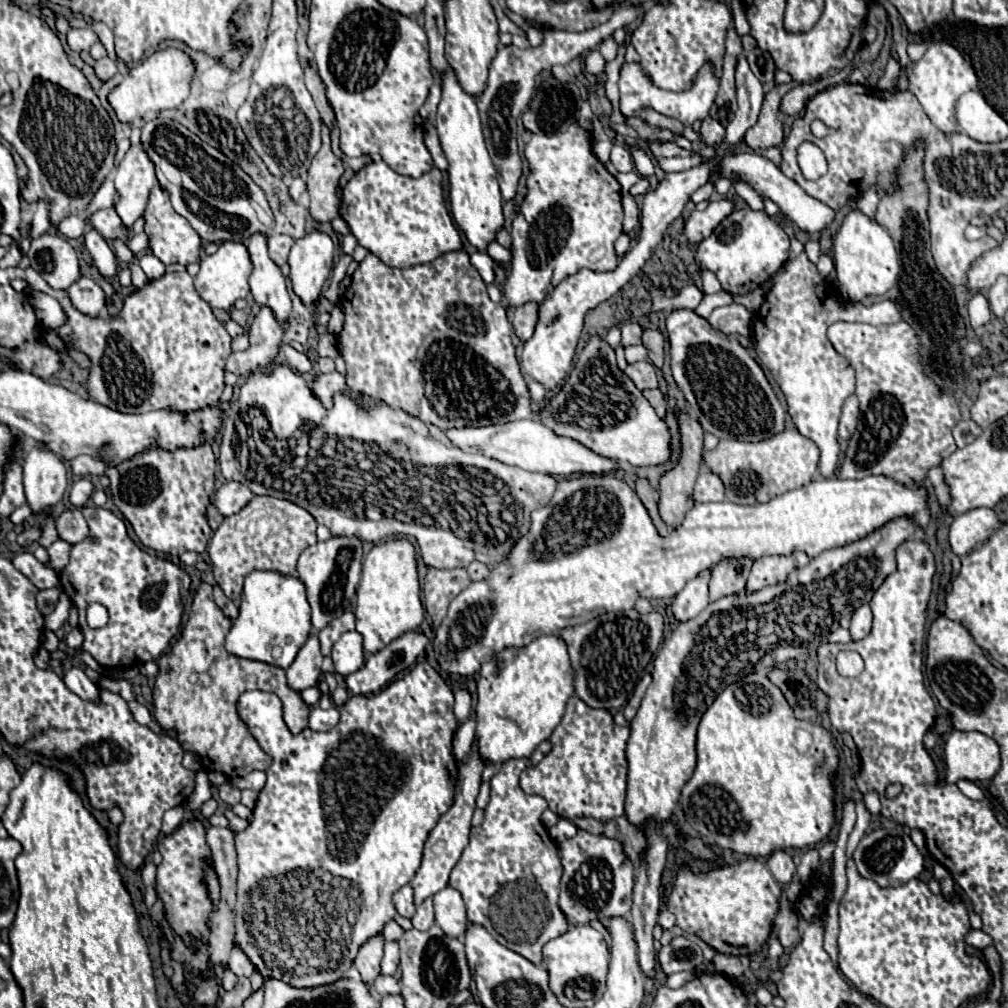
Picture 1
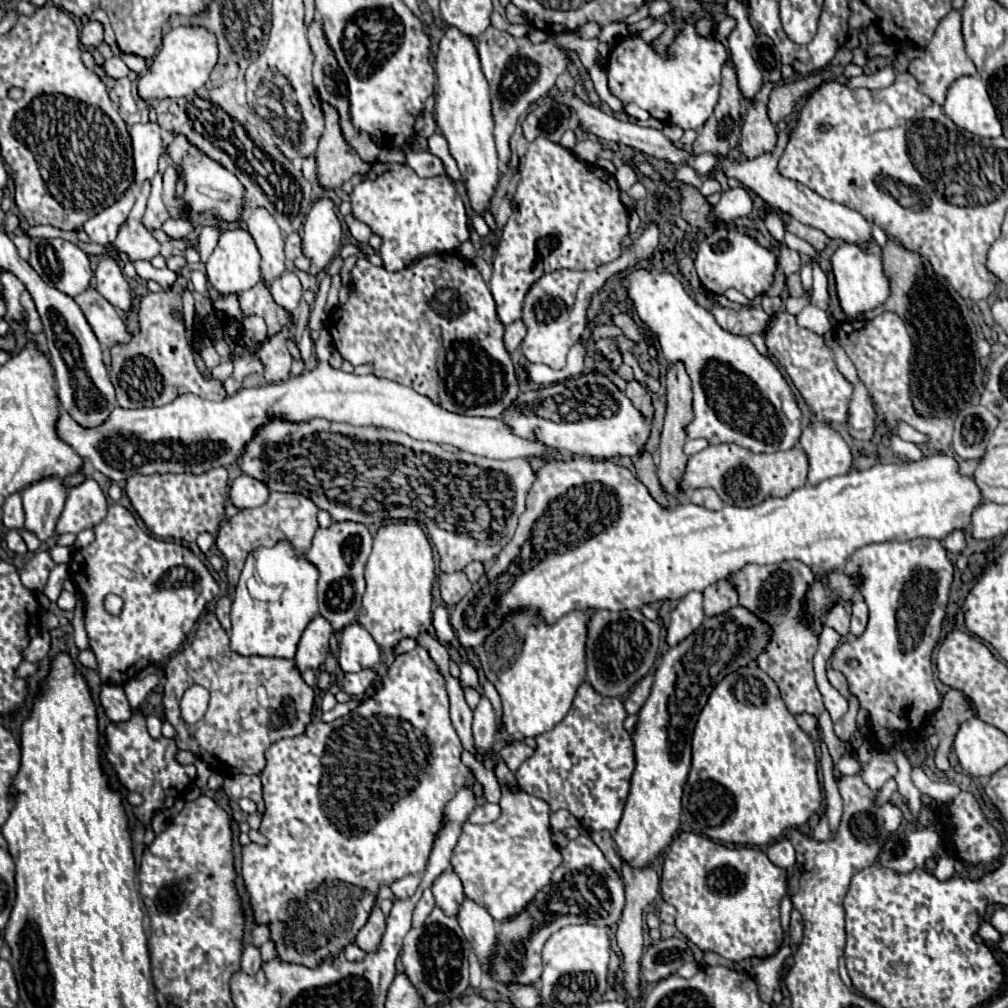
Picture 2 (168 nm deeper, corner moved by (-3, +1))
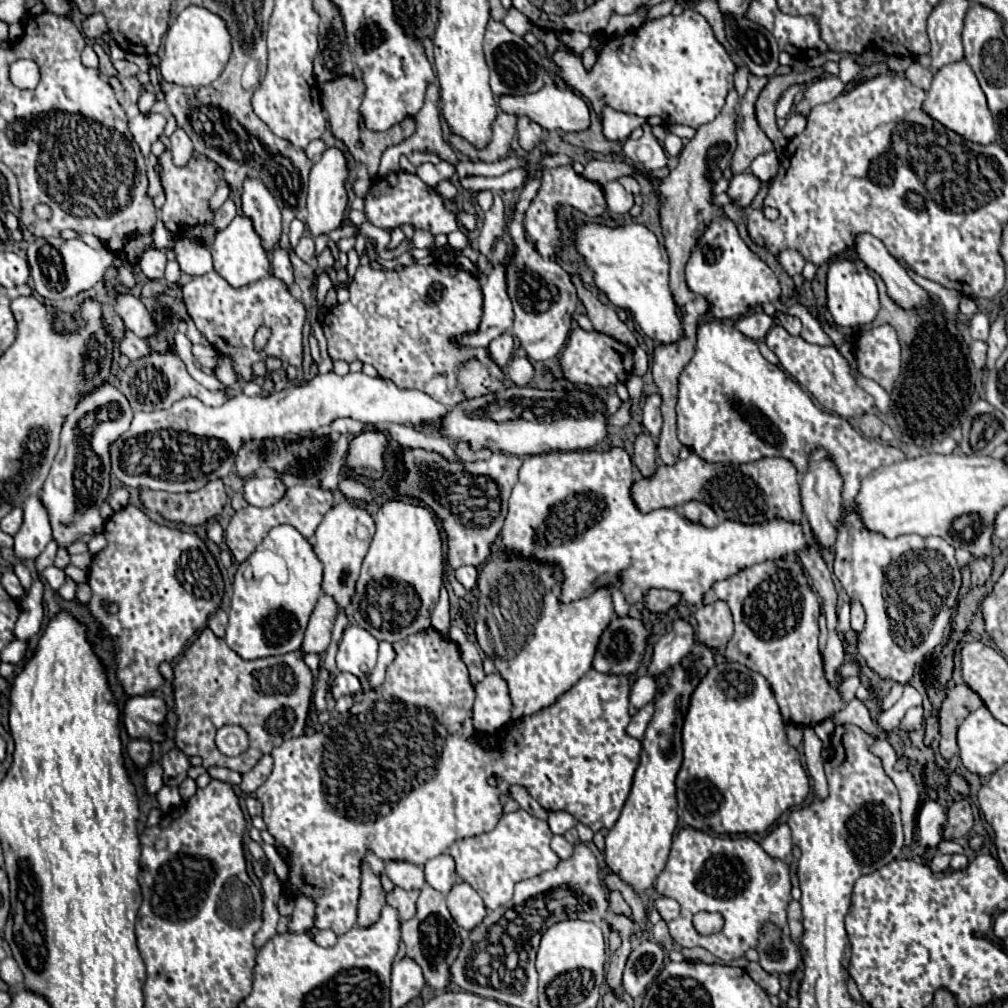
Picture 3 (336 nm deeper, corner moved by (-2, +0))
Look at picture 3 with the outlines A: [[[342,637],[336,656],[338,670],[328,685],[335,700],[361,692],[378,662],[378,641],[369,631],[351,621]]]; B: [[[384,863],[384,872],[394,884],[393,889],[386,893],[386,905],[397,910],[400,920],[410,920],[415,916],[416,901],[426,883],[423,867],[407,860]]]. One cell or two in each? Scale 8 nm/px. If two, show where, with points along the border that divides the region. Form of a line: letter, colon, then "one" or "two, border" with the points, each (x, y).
A: two, border (337, 672), (352, 673), (364, 684)
B: two, border (394, 886), (405, 889), (417, 889), (419, 891)

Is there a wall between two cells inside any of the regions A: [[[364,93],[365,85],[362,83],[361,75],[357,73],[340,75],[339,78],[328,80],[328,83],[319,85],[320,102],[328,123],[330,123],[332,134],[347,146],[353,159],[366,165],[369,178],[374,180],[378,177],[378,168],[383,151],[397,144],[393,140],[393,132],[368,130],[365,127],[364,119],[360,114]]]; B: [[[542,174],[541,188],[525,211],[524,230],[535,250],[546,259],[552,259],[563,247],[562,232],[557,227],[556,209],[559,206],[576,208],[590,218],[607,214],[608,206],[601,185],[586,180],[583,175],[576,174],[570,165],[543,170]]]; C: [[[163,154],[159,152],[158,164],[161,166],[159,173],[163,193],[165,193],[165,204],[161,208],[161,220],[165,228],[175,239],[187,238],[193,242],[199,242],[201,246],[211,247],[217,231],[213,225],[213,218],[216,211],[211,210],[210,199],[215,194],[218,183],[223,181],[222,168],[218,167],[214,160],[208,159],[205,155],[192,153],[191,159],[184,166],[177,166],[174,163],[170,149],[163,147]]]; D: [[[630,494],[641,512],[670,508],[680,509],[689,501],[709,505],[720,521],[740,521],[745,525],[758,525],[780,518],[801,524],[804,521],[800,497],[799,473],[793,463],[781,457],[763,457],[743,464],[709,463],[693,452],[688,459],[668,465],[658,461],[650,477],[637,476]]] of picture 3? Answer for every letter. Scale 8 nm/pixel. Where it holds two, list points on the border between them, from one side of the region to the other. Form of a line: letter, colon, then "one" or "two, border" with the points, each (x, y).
A: one
B: one
C: one
D: one

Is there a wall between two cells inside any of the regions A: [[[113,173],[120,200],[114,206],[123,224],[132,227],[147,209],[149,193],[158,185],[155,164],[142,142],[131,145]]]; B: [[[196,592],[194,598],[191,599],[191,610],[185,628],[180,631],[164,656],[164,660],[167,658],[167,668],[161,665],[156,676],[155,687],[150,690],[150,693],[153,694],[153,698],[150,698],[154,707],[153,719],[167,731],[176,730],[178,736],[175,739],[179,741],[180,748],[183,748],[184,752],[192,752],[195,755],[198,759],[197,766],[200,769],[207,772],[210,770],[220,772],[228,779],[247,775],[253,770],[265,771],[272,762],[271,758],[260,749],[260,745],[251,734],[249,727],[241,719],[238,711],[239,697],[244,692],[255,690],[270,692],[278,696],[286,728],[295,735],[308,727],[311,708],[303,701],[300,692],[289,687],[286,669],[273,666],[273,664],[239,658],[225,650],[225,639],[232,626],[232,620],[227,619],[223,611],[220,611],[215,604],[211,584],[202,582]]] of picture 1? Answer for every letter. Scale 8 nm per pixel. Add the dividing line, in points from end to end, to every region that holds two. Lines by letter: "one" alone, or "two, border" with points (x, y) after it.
A: one
B: one

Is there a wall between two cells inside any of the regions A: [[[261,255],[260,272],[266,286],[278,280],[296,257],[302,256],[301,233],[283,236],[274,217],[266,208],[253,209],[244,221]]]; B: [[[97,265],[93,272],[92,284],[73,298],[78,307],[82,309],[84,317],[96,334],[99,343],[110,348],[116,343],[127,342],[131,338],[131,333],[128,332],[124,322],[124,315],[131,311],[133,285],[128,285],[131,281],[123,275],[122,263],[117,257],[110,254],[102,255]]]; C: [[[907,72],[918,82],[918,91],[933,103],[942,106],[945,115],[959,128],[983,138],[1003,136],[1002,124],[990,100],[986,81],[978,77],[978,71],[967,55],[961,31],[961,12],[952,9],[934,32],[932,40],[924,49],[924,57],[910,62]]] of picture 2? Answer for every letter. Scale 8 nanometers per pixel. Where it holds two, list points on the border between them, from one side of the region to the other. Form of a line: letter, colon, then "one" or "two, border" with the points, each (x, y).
A: two, border (284, 237), (283, 253), (284, 258), (289, 263)
B: two, border (93, 281), (95, 288), (123, 315)
C: two, border (977, 76), (963, 75), (957, 78), (947, 89), (942, 106)

